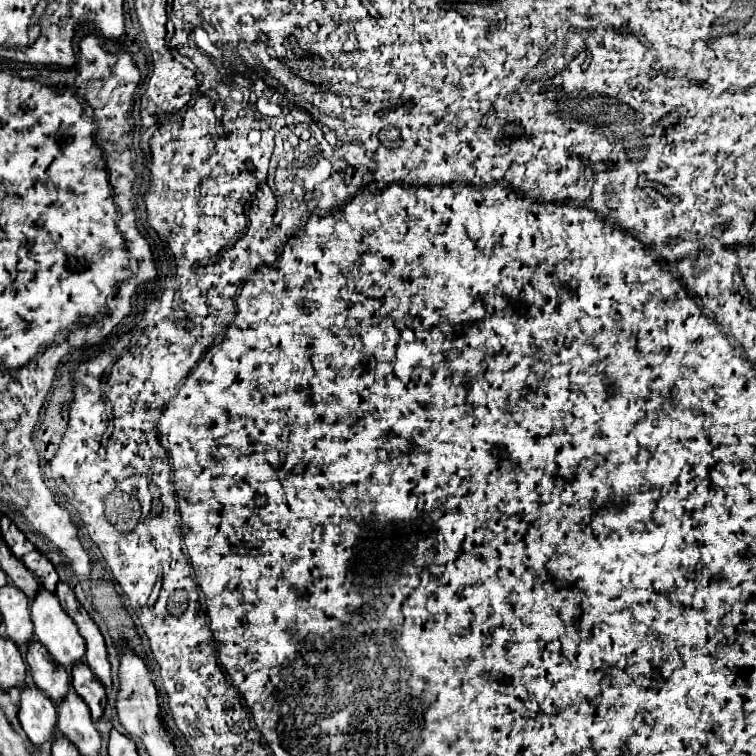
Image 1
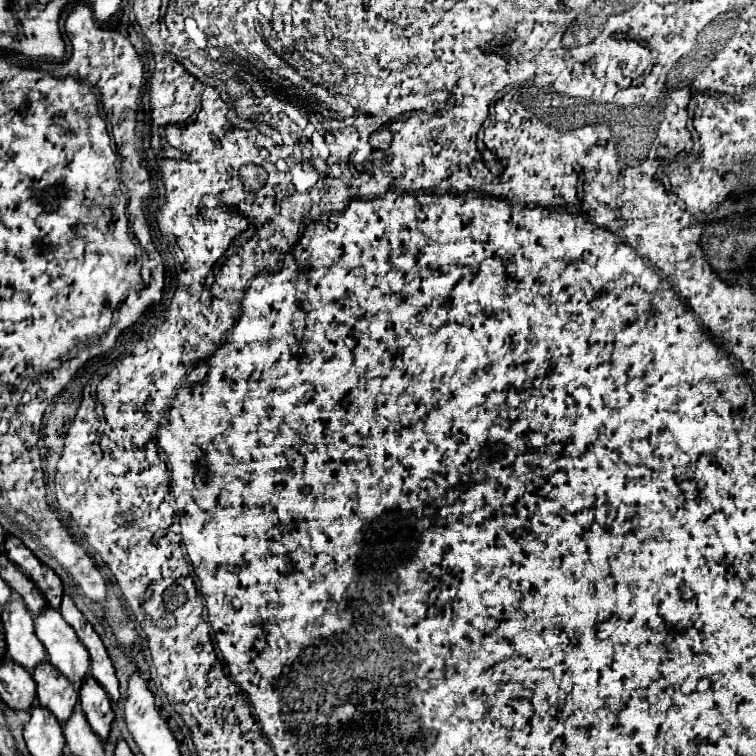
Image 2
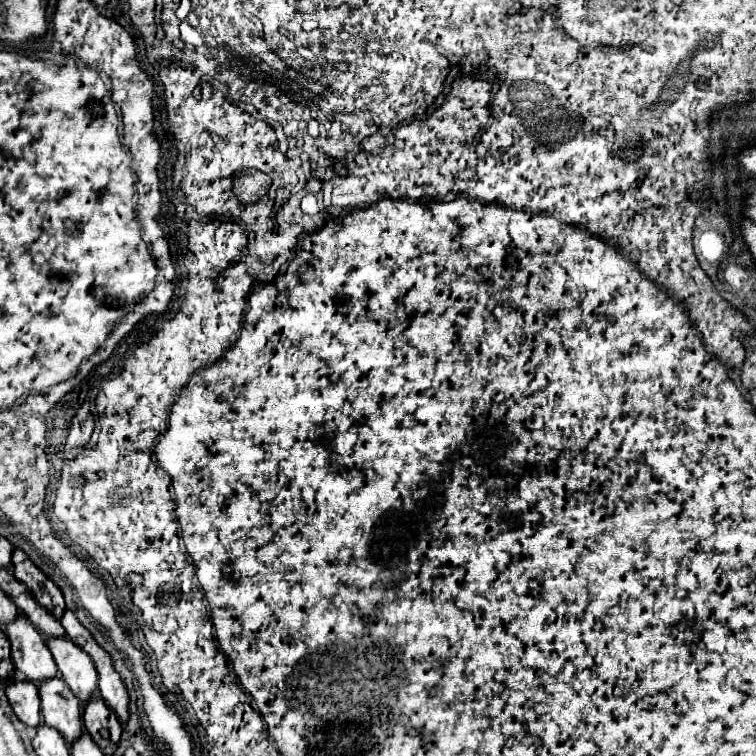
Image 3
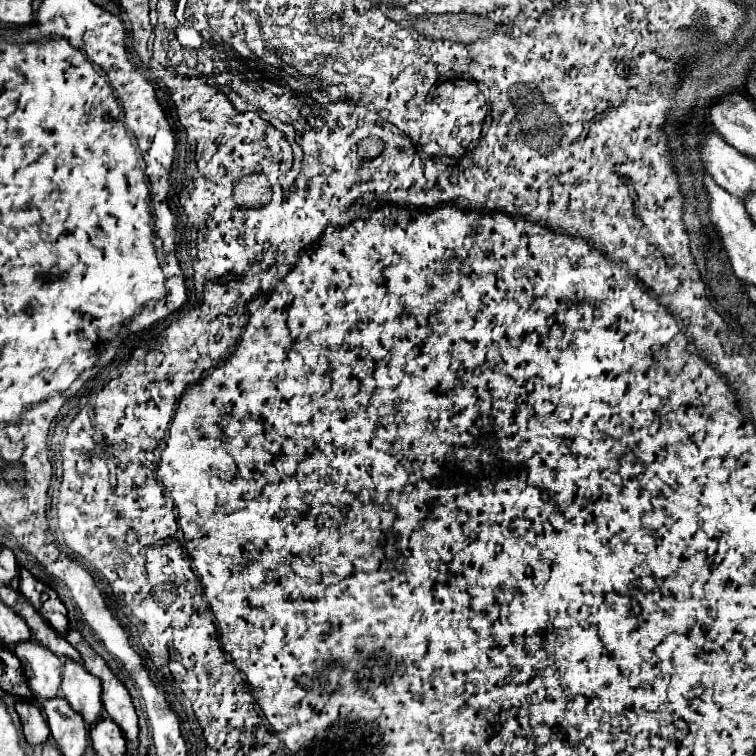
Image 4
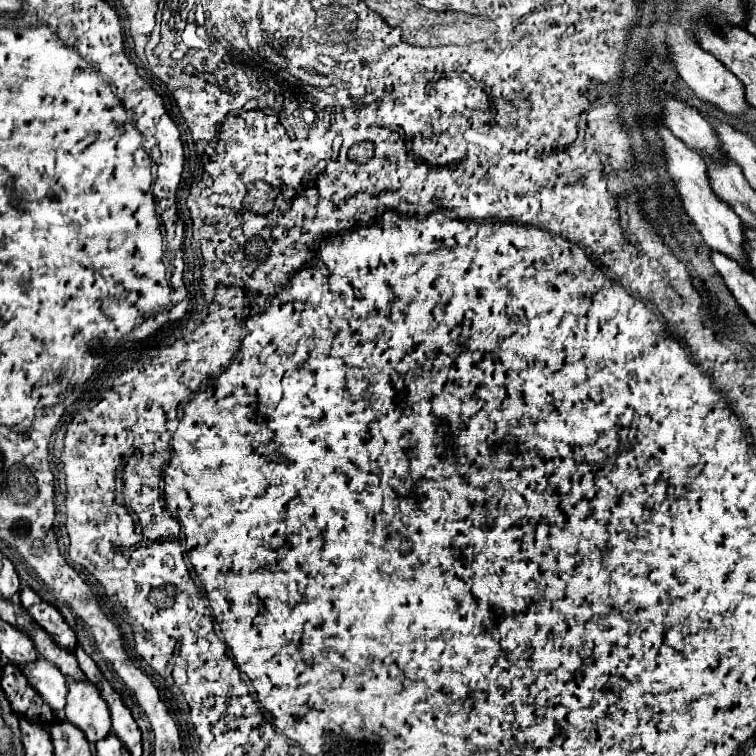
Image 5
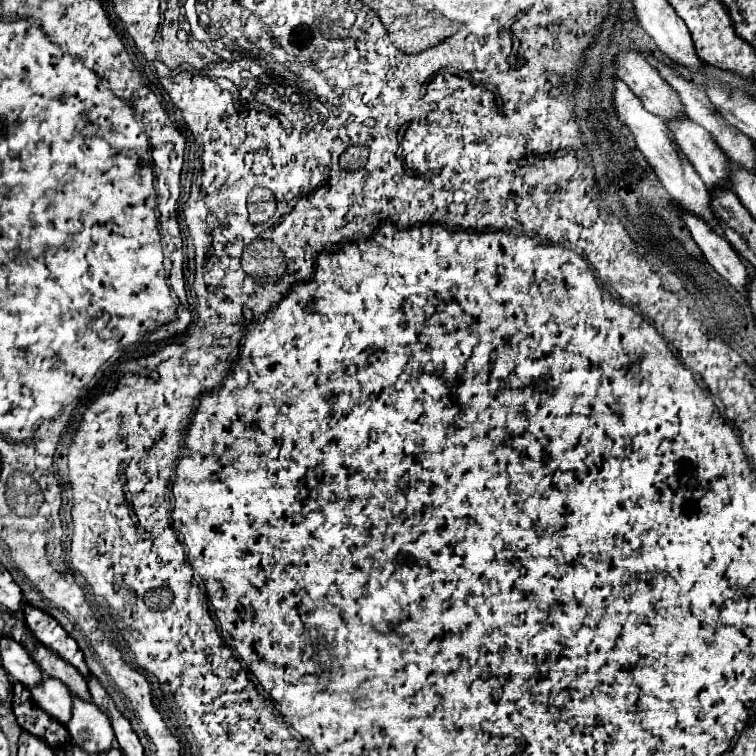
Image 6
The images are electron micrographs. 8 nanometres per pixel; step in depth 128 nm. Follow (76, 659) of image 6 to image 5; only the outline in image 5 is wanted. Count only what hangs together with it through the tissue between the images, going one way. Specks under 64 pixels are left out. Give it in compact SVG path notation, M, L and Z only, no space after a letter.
M28 586L22 588L20 592L20 600L22 600L22 606L24 610L32 616L32 620L46 630L46 634L58 644L62 646L64 650L68 652L74 652L76 648L76 636L74 636L74 630L64 622L62 614L48 602L40 600L36 596L34 590L30 590Z

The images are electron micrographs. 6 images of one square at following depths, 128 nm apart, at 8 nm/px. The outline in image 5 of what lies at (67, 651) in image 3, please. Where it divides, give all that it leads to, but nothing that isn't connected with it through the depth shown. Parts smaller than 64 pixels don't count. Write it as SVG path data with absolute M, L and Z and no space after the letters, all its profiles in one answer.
M68 680L66 720L76 724L90 744L104 740L110 734L110 712L100 692L90 682Z

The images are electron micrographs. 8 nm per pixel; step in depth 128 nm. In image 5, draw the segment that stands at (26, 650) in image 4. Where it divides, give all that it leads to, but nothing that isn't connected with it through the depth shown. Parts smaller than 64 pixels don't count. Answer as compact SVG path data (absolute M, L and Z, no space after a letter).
M36 660L28 668L24 668L24 676L32 688L42 696L42 700L58 714L64 716L64 704L68 694L66 676L50 662Z

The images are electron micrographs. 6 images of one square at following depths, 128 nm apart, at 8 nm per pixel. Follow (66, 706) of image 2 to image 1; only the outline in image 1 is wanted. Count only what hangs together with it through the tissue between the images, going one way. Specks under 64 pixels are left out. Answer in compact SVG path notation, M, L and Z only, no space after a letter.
M32 642L28 646L26 658L36 688L40 688L58 706L70 690L70 676L66 668L56 664L52 656L48 656L48 650L38 642Z

